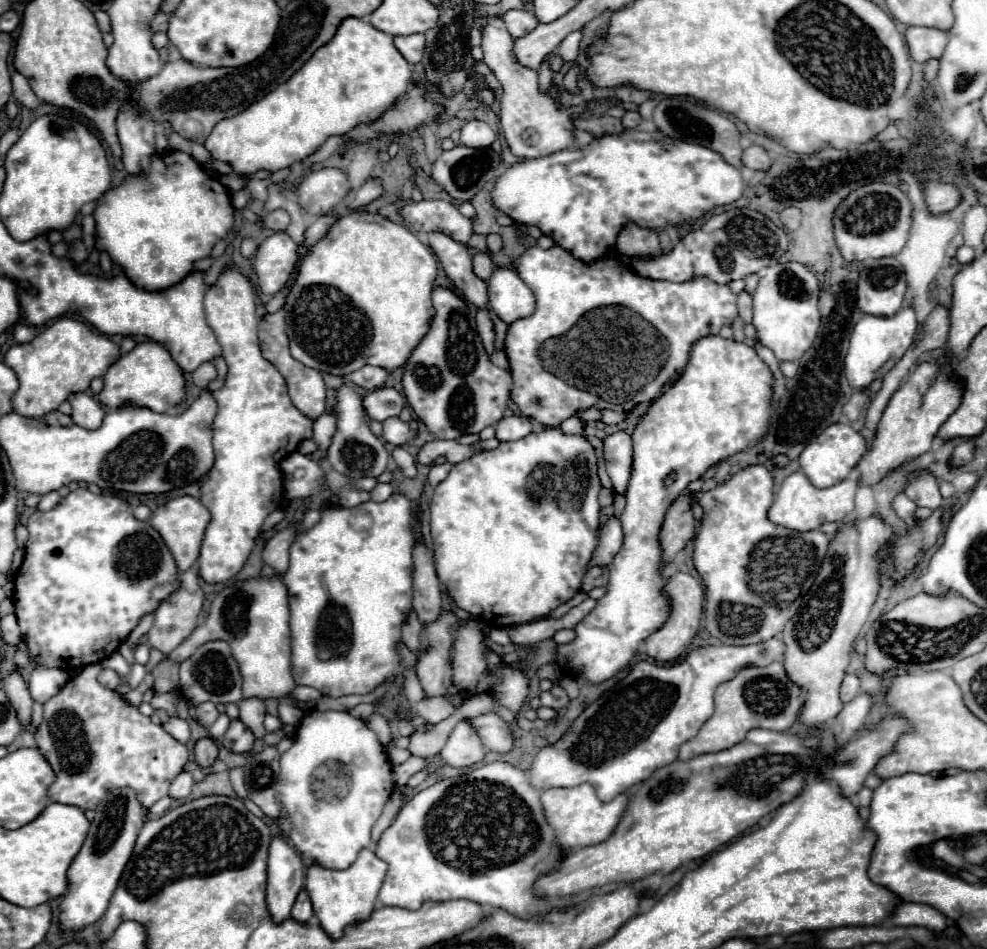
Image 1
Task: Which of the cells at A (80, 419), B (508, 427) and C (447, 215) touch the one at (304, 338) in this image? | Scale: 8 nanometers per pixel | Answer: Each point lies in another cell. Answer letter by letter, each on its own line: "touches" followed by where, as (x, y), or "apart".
A: apart
B: apart
C: touches (412, 230)

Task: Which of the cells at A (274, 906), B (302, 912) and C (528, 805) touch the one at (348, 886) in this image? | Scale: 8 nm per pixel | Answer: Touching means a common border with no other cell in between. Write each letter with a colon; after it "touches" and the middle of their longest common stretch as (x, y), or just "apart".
A: touches (304, 877)
B: touches (310, 901)
C: touches (381, 860)

